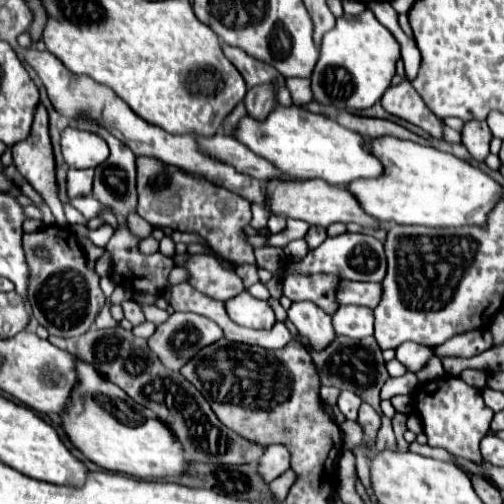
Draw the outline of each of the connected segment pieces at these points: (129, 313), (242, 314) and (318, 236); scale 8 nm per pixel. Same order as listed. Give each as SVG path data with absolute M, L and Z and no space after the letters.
M125 301L121 305L123 305L123 311L125 311L125 319L129 319L131 325L141 325L145 321L145 315L135 301Z
M241 291L237 297L225 301L225 309L229 317L243 327L251 329L269 329L275 323L275 313L267 301L259 301L249 295L249 291Z
M311 227L305 235L305 241L309 243L309 249L319 247L327 239L327 229L325 227Z

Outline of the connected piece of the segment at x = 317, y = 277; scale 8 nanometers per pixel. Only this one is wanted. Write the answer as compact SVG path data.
M315 273L315 275L283 275L283 295L291 301L311 301L321 307L325 313L333 315L337 305L337 287L341 277L331 273Z

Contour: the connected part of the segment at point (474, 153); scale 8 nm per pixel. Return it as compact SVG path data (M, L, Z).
M469 121L465 123L461 135L463 145L469 149L471 157L475 161L485 161L485 157L489 155L489 143L493 139L489 125L485 121Z

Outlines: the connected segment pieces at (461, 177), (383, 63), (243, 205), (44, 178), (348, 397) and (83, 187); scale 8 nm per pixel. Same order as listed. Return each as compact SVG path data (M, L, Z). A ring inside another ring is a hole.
M389 135L365 139L365 149L383 163L383 175L377 179L351 181L347 191L357 197L361 209L379 223L425 227L485 225L489 207L501 199L503 187L499 183L495 183L479 167L457 159L451 153Z
M371 9L359 15L341 15L331 31L325 33L319 61L311 75L313 99L339 109L367 109L375 105L395 75L395 65L401 59L401 45L383 27Z
M137 157L137 193L139 215L155 227L171 227L175 231L199 233L213 251L235 263L255 265L253 247L245 241L243 227L251 221L251 203L201 175L183 173L177 167L165 167L153 157Z
M43 105L37 107L37 113L35 113L35 121L33 121L33 129L31 129L31 135L13 145L13 161L19 169L19 173L35 187L35 191L45 199L45 203L51 207L55 219L57 219L57 225L63 225L67 227L67 219L63 215L63 205L61 201L57 199L57 179L55 179L55 155L53 155L53 147L51 147L51 137L49 137L49 115L47 115L47 109Z
M341 391L339 401L337 401L337 407L339 407L339 411L345 415L345 419L355 419L359 405L361 405L361 399L359 399L355 393L351 393L351 391Z
M69 169L67 173L67 193L69 197L85 197L91 193L93 183L93 171L91 169Z

